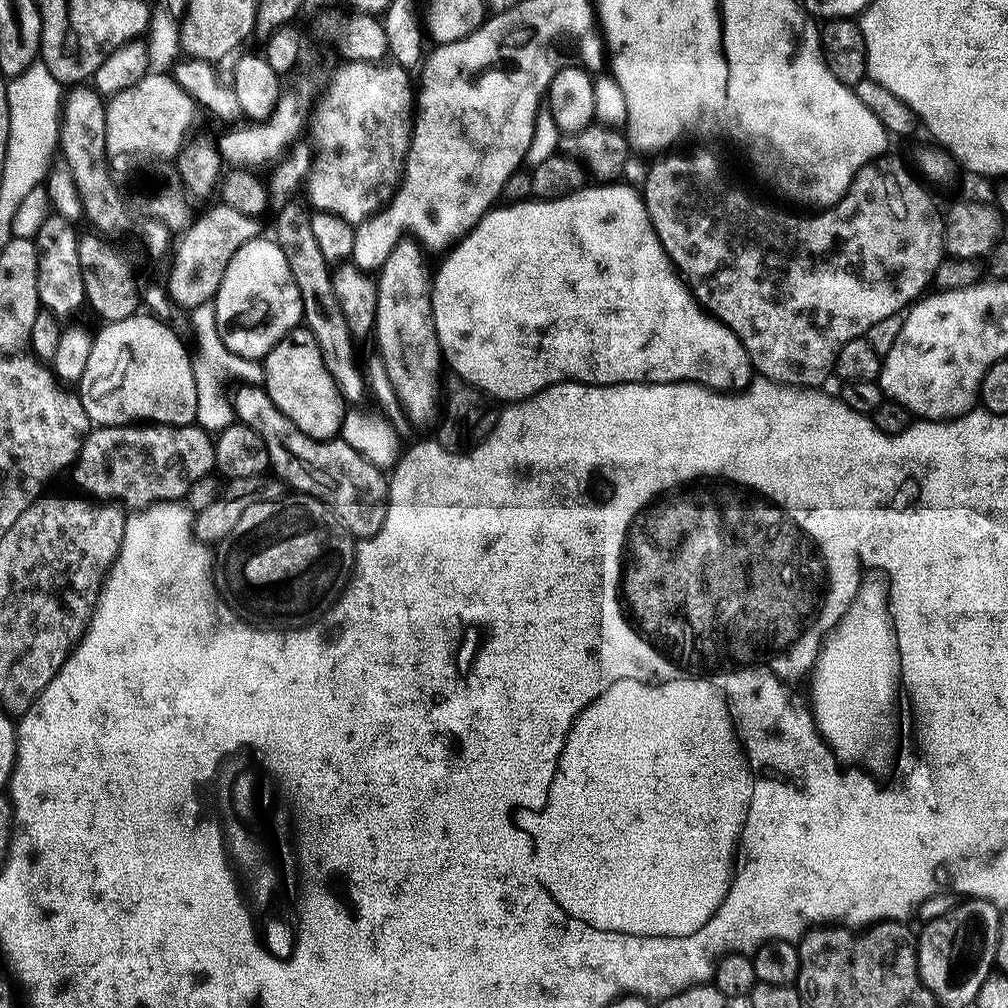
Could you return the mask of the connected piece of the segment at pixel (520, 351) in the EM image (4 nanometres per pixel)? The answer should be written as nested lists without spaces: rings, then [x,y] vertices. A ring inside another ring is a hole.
[[[600,182],[591,188],[585,186],[579,188],[576,192],[571,192],[568,196],[563,196],[557,200],[538,200],[529,198],[523,203],[509,204],[507,206],[493,207],[486,213],[474,227],[468,231],[468,235],[451,251],[452,261],[444,264],[440,269],[435,269],[434,275],[430,280],[432,290],[432,317],[434,318],[434,326],[436,327],[436,337],[440,343],[442,360],[445,365],[448,364],[453,368],[455,375],[459,379],[465,380],[467,384],[479,390],[485,397],[493,396],[496,400],[504,400],[500,402],[515,402],[517,400],[525,400],[528,396],[533,396],[535,392],[541,392],[543,388],[548,388],[552,384],[562,384],[565,382],[575,382],[577,384],[674,384],[677,382],[691,382],[694,384],[703,384],[706,388],[713,390],[742,390],[746,388],[753,379],[754,369],[752,367],[752,359],[748,356],[748,352],[742,346],[740,339],[733,334],[731,328],[727,328],[715,316],[709,314],[702,307],[699,300],[696,299],[691,288],[688,287],[683,276],[680,275],[677,267],[666,254],[666,250],[662,246],[662,242],[658,238],[658,234],[654,230],[654,226],[650,222],[650,214],[644,205],[643,195],[639,191],[636,192],[632,188],[627,188],[624,182]]]

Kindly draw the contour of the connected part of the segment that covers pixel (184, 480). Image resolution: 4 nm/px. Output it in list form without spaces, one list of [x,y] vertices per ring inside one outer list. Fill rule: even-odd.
[[[151,422],[93,427],[74,465],[75,471],[84,472],[80,484],[88,491],[85,493],[123,502],[132,510],[159,502],[183,501],[190,486],[194,486],[198,478],[209,475],[215,467],[216,446],[206,429],[197,423],[170,425]]]

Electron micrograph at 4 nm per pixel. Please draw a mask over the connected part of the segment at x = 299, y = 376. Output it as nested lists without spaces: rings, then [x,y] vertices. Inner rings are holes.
[[[297,327],[282,337],[264,357],[262,365],[264,391],[302,434],[315,440],[335,440],[341,435],[346,401],[326,368],[318,342],[307,328]]]

